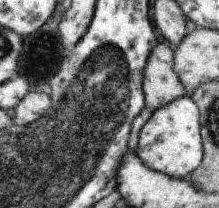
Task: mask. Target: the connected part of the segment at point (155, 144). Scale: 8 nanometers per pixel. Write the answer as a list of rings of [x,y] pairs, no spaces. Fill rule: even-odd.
[[[182,95],[153,110],[139,130],[135,153],[149,169],[171,177],[189,178],[203,159],[199,114],[192,99]]]

